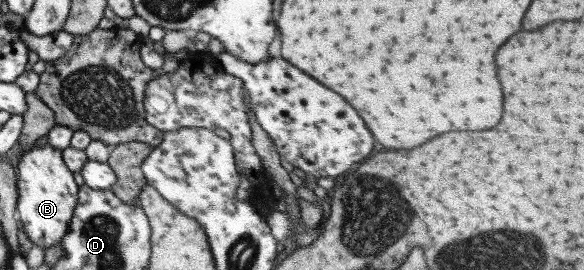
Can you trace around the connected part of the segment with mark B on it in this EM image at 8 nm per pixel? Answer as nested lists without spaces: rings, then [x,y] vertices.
[[[44,142],[24,152],[17,167],[17,213],[18,219],[23,223],[22,228],[26,231],[28,239],[43,247],[45,250],[51,245],[60,244],[62,237],[70,229],[70,220],[74,215],[78,203],[79,185],[74,180],[74,172],[64,163],[63,151]]]

